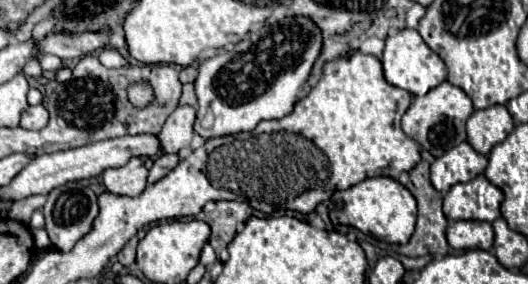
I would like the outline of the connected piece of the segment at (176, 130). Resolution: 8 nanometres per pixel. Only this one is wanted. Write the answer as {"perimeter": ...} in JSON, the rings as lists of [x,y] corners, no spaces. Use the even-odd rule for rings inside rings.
{"perimeter":[[[179,106],[175,112],[167,118],[159,138],[161,150],[165,154],[179,154],[185,150],[193,138],[193,122],[195,122],[195,108],[191,106]]]}

